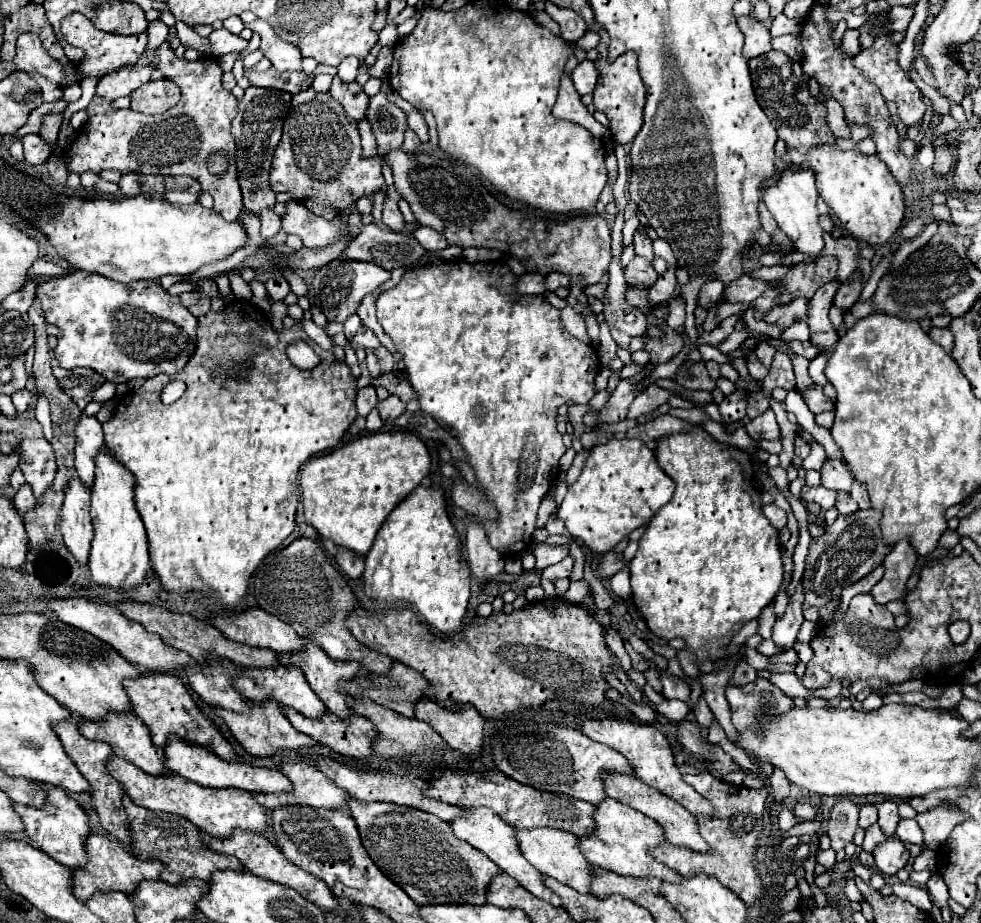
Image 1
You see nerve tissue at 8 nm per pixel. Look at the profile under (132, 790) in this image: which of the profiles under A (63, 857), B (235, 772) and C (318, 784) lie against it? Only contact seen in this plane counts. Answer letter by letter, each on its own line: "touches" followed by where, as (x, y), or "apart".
A: apart
B: touches (208, 786)
C: touches (258, 802)

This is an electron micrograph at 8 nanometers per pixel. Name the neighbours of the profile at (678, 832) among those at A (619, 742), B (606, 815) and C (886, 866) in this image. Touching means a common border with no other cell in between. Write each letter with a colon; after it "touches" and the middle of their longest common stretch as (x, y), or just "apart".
A: touches (663, 794)
B: touches (640, 813)
C: apart

